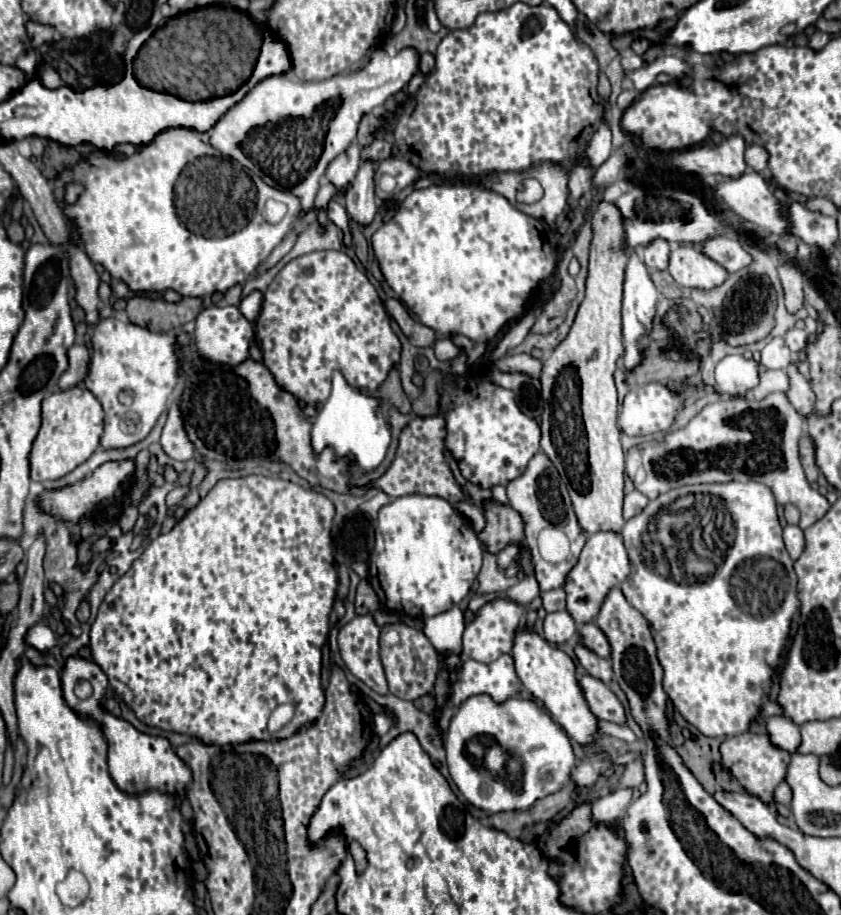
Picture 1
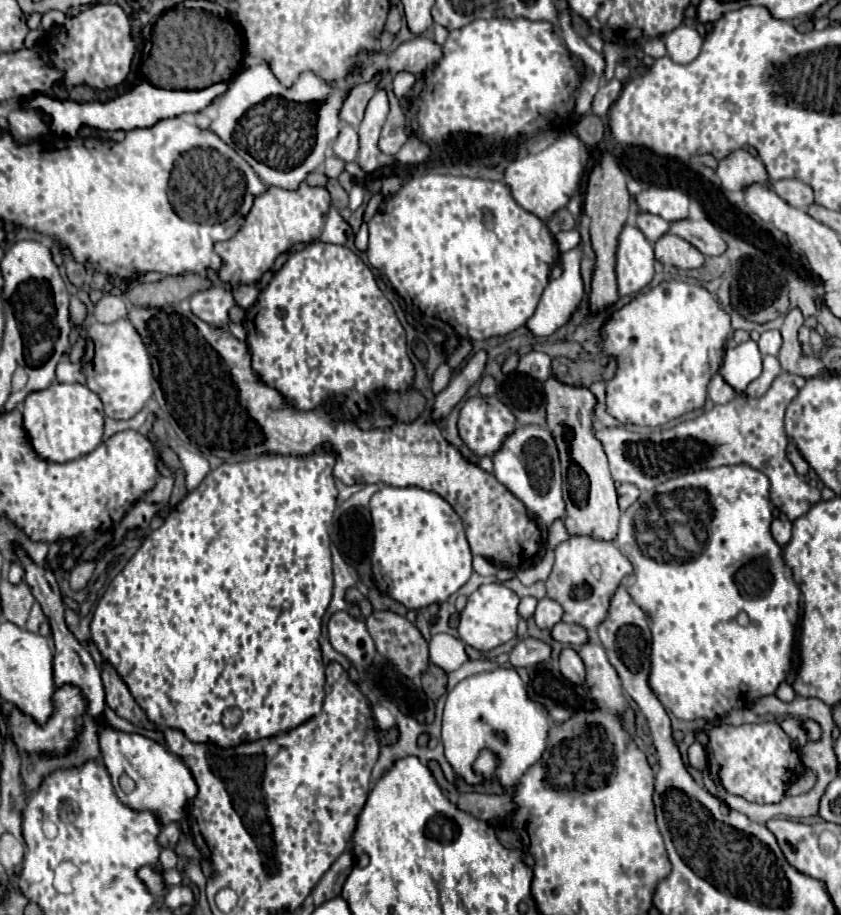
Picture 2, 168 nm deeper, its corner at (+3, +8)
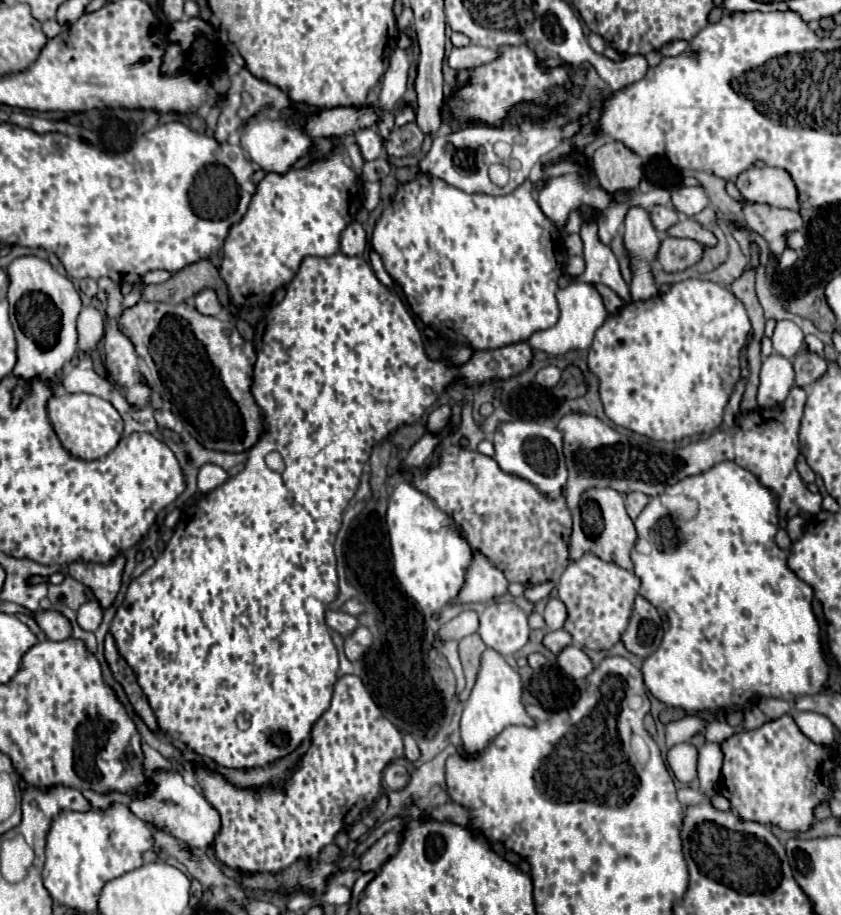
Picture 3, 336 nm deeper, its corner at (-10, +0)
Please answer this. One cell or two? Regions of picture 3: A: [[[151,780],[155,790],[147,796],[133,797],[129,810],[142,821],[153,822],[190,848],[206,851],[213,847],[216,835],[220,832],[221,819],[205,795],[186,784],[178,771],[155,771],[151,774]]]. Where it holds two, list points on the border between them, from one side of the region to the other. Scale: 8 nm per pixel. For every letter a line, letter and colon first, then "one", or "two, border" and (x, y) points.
A: one

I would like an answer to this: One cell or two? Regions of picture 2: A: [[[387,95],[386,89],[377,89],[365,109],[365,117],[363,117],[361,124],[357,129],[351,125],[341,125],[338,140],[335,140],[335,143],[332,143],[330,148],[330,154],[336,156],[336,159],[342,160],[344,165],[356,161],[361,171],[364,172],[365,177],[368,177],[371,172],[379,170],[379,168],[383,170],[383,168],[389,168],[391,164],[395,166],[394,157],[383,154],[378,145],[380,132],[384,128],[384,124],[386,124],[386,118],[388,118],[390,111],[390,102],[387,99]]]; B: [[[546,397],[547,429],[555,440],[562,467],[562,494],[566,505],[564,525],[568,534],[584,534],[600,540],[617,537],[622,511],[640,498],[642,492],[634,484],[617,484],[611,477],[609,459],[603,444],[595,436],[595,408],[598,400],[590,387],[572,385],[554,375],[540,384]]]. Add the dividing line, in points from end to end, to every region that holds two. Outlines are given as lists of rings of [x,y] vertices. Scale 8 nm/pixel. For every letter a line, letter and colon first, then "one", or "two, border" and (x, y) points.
A: two, border (356, 129), (358, 137), (356, 160)
B: two, border (617, 484), (615, 487), (617, 504), (621, 511)

